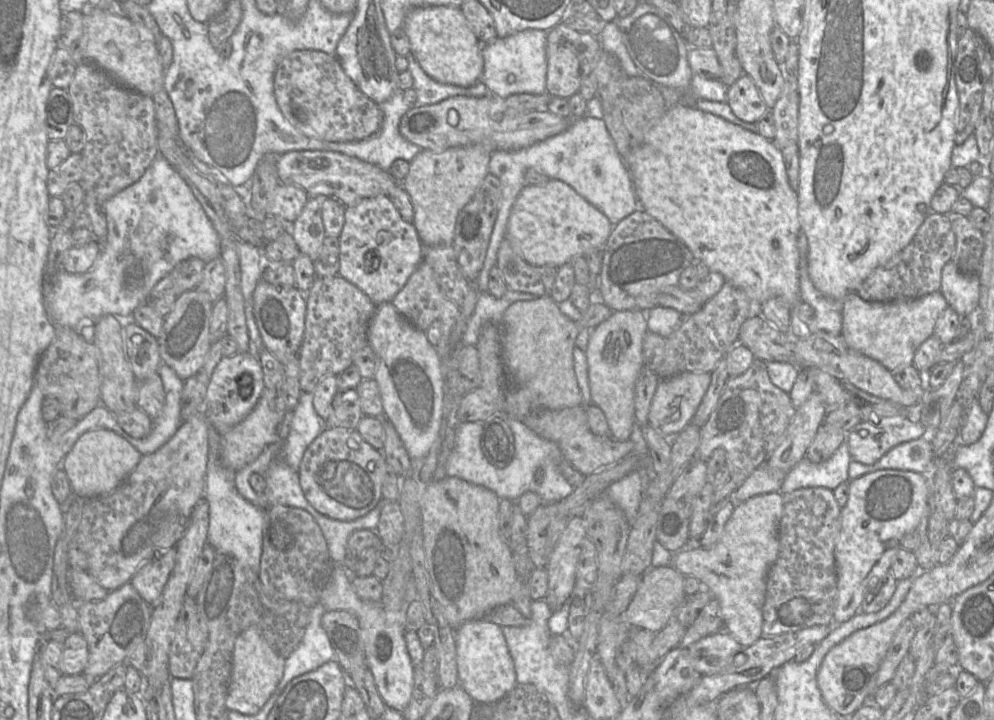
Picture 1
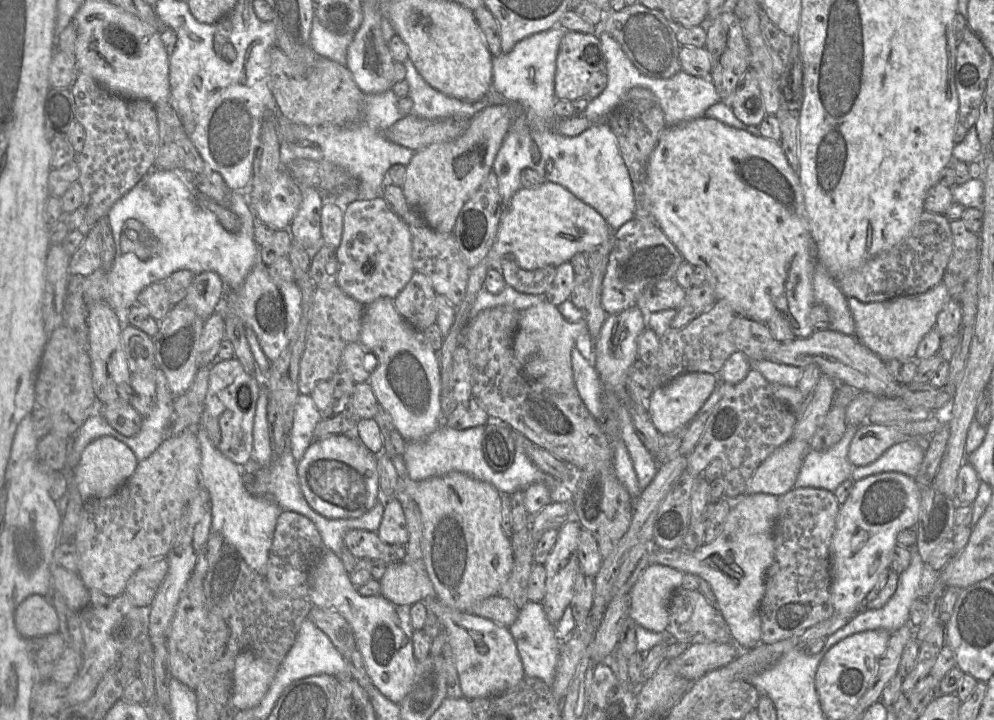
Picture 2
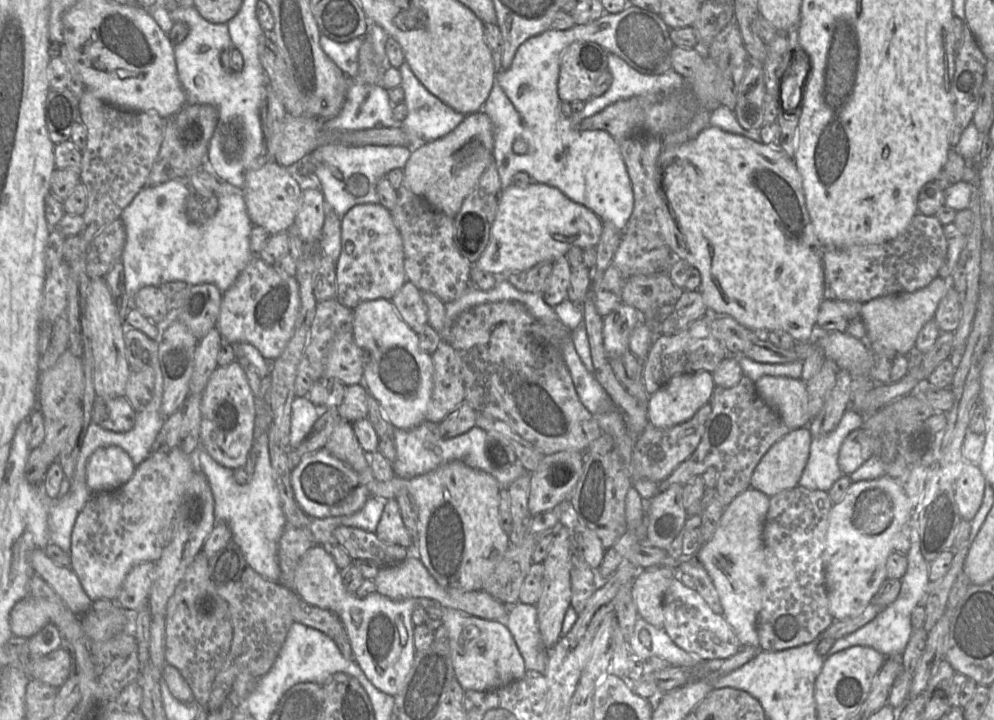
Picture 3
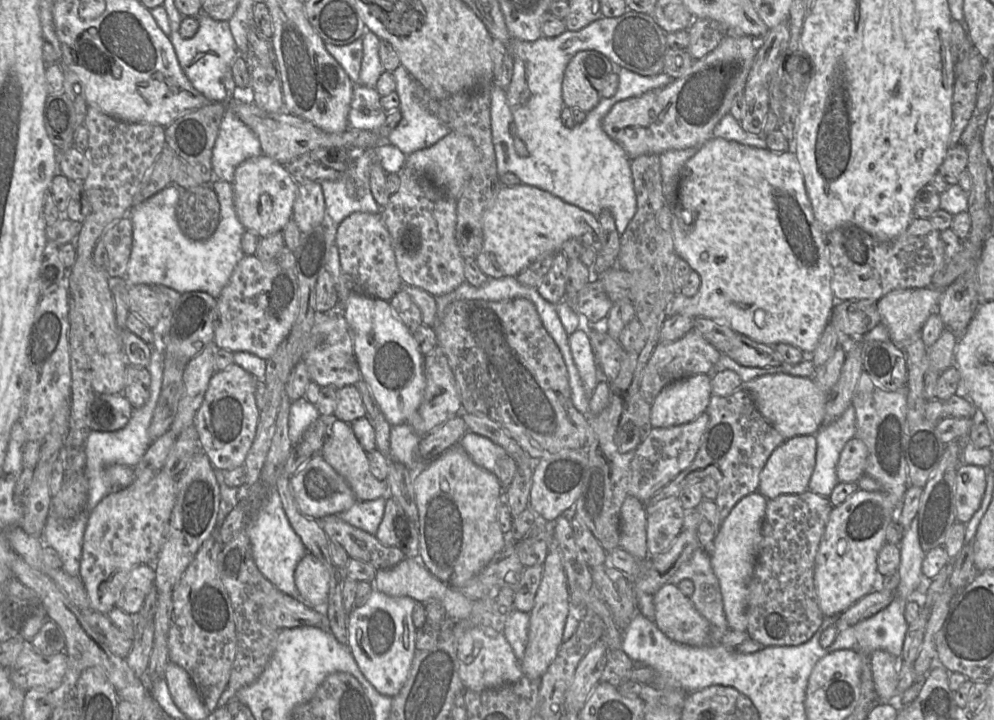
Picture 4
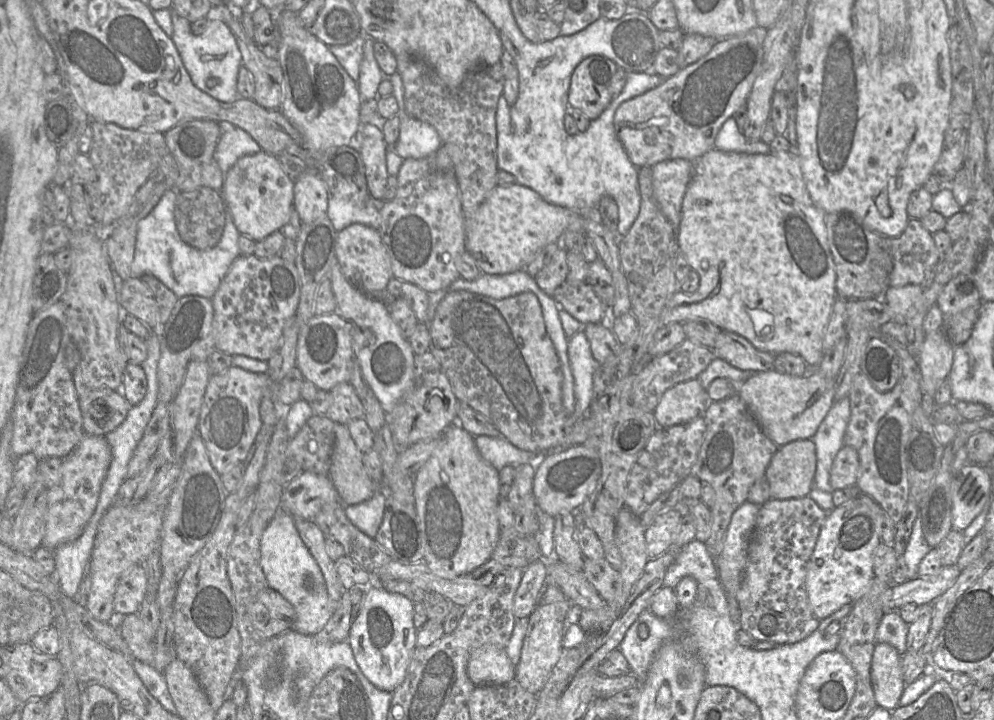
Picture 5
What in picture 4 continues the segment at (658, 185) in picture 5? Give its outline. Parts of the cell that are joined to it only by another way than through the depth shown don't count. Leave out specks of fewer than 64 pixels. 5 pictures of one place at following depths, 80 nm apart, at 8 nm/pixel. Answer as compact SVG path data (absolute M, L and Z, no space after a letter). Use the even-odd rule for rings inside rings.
M698 148L668 150L659 155L662 193L670 209L676 200L681 171L697 150Z

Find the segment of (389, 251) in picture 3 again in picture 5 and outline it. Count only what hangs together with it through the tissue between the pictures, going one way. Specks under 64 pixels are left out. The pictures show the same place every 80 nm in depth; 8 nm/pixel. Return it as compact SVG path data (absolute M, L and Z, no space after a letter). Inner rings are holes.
M352 224L336 236L336 258L347 282L369 296L378 296L393 278L391 262L379 230L363 224Z

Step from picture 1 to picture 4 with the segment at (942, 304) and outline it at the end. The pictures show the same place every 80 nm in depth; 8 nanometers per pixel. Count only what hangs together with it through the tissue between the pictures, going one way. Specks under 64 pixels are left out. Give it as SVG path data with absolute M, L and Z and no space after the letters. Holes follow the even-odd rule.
M896 289L876 301L877 310L890 335L890 340L901 346L914 334L921 332L928 317L937 311L943 289Z

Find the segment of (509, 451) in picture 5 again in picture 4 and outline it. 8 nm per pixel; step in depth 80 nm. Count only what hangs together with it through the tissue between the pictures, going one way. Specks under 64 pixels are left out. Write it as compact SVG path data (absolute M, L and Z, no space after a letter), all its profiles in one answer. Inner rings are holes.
M467 431L458 443L475 464L493 473L501 483L503 472L497 464L497 459L508 454L502 446L470 431Z

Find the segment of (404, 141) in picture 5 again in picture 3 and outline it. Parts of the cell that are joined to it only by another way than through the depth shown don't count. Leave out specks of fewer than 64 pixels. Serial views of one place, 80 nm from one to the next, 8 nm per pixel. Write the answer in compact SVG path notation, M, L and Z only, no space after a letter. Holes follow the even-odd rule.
M406 61L398 69L402 78L400 86L404 91L404 103L408 110L407 117L400 126L410 137L412 146L419 146L446 136L465 119L463 114L456 112L430 93L417 79Z

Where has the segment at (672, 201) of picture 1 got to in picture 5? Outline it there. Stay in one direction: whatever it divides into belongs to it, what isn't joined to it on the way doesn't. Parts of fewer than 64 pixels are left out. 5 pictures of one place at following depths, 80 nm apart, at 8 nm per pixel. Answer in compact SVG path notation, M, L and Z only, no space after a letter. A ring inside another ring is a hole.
M716 148L709 150L693 163L692 176L681 206L681 222L676 233L679 253L685 256L690 267L699 275L699 288L693 294L675 292L661 312L661 326L675 322L683 323L690 319L706 319L721 330L743 336L760 351L774 356L784 352L797 354L806 364L818 366L824 356L822 348L824 332L837 298L835 265L827 242L825 221L826 213L814 204L808 194L795 149L777 154L723 152Z

